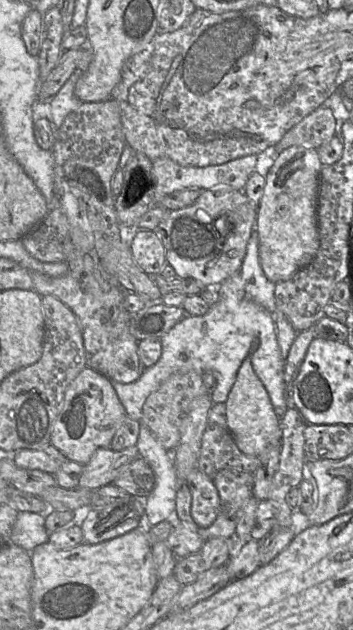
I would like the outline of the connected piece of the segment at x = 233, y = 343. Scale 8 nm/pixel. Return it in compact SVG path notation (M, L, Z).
M247 295L242 300L225 300L221 297L201 316L186 315L162 338L162 354L153 366L145 369L135 382L124 384L112 381L112 385L129 418L140 421L142 408L149 395L176 372L212 371L216 386L210 393L213 403L225 403L234 385L241 364L250 359L255 375L264 385L273 408L282 417L291 406L291 385L285 381L285 360L282 358L276 338L274 316Z

